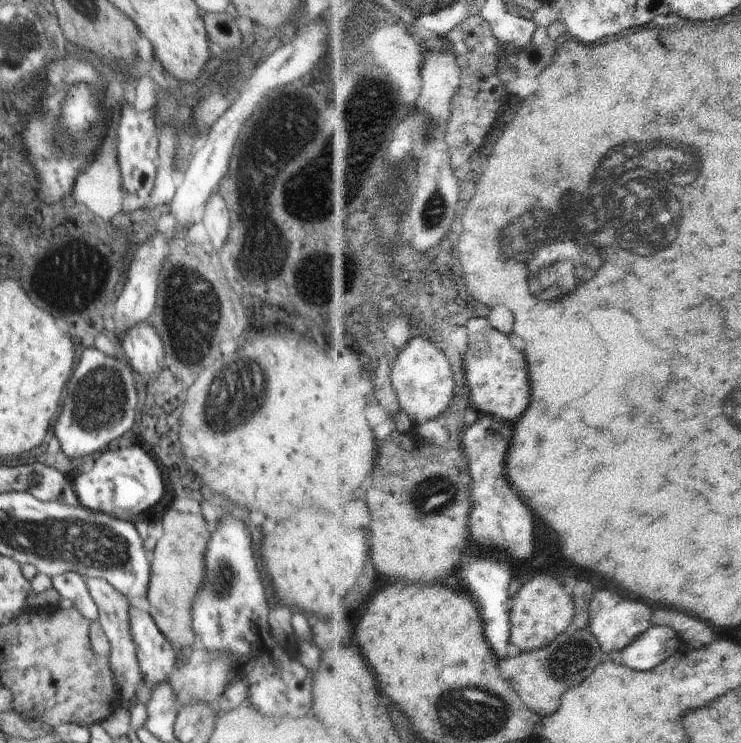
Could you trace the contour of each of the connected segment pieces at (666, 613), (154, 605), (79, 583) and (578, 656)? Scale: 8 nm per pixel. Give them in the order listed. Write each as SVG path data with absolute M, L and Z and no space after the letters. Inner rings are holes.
M658 610L654 616L653 626L665 625L674 628L683 639L689 650L699 650L713 644L717 639L717 629L700 618L692 618L674 610Z
M171 509L165 512L162 524L164 534L158 540L154 552L149 554L151 570L147 591L148 613L160 633L174 648L182 648L184 645L194 647L197 642L191 628L191 603L203 584L203 553L212 528L201 514L184 514Z
M73 571L57 574L52 578L53 588L58 591L61 598L71 600L80 615L88 621L99 619L96 604L89 596L84 577Z
M580 582L578 584L578 594L576 594L577 614L573 626L564 634L561 635L553 644L536 651L524 651L515 658L507 657L501 662L502 677L509 681L514 689L519 693L519 696L531 707L531 710L538 712L542 717L550 717L556 715L563 704L564 696L575 687L583 684L592 674L595 674L596 668L604 663L603 645L595 636L591 628L590 618L590 602L594 592L586 592L586 588L590 588L592 582Z

